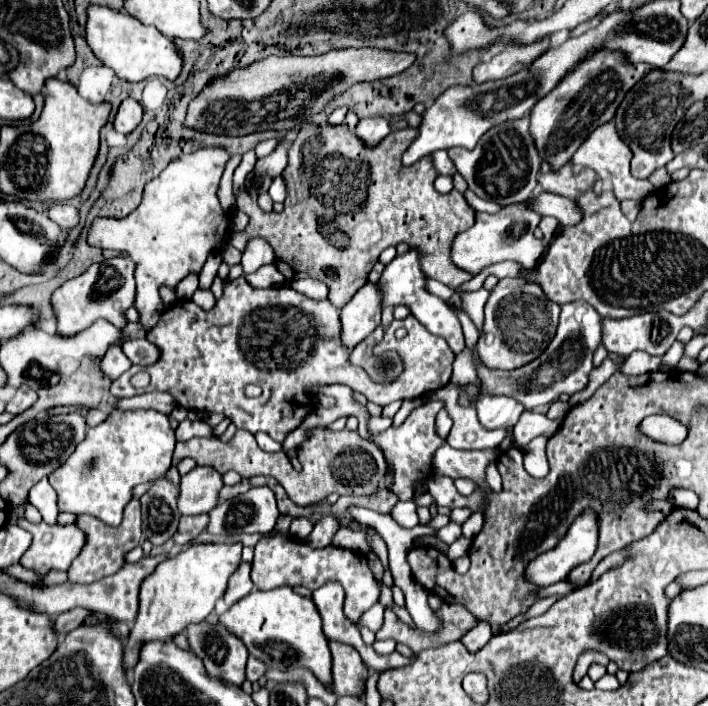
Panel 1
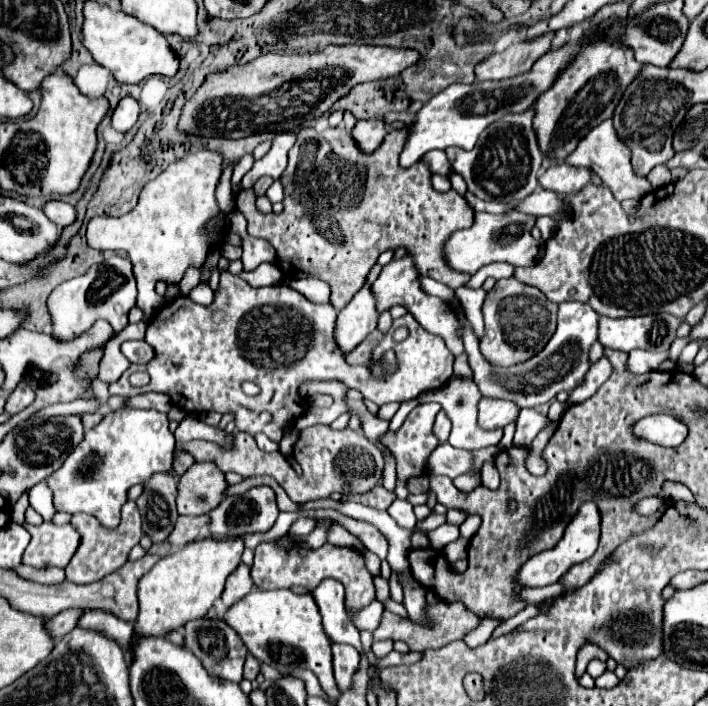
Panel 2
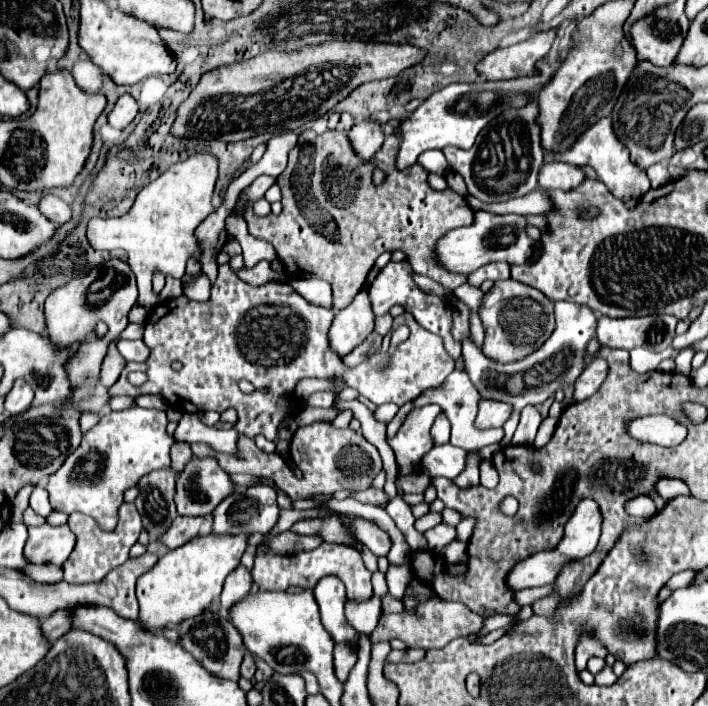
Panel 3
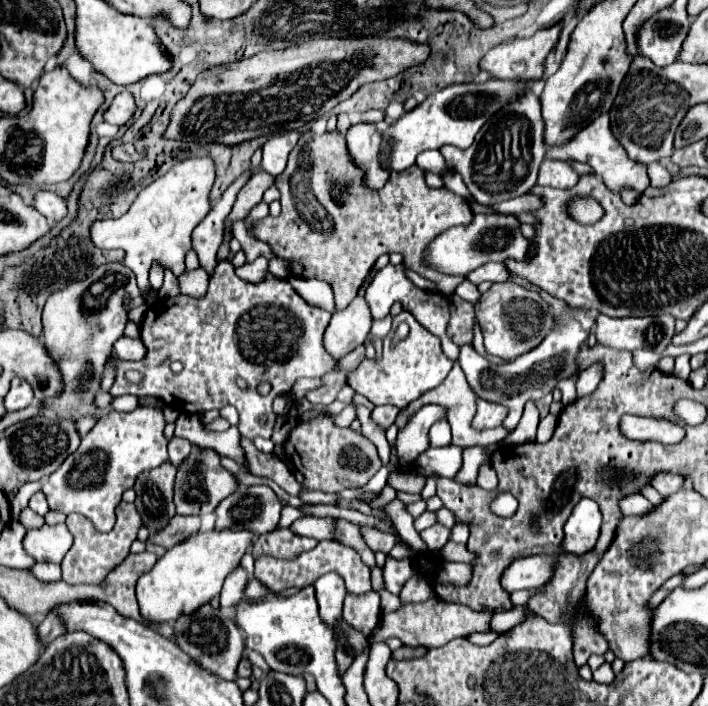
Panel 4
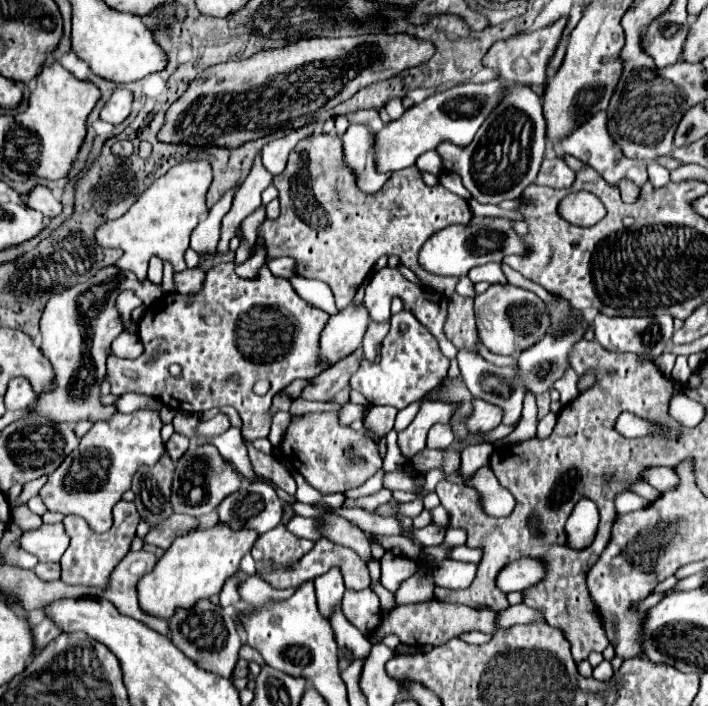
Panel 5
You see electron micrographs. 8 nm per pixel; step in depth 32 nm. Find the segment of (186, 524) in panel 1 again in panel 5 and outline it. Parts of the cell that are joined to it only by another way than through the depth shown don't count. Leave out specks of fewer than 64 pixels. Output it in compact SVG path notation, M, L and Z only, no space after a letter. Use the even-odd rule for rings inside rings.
M172 514L164 524L160 524L160 528L152 528L148 532L148 536L144 538L144 542L168 550L170 544L176 538L180 538L180 536L196 530L198 526L200 526L200 522L194 516L188 516L188 514Z

